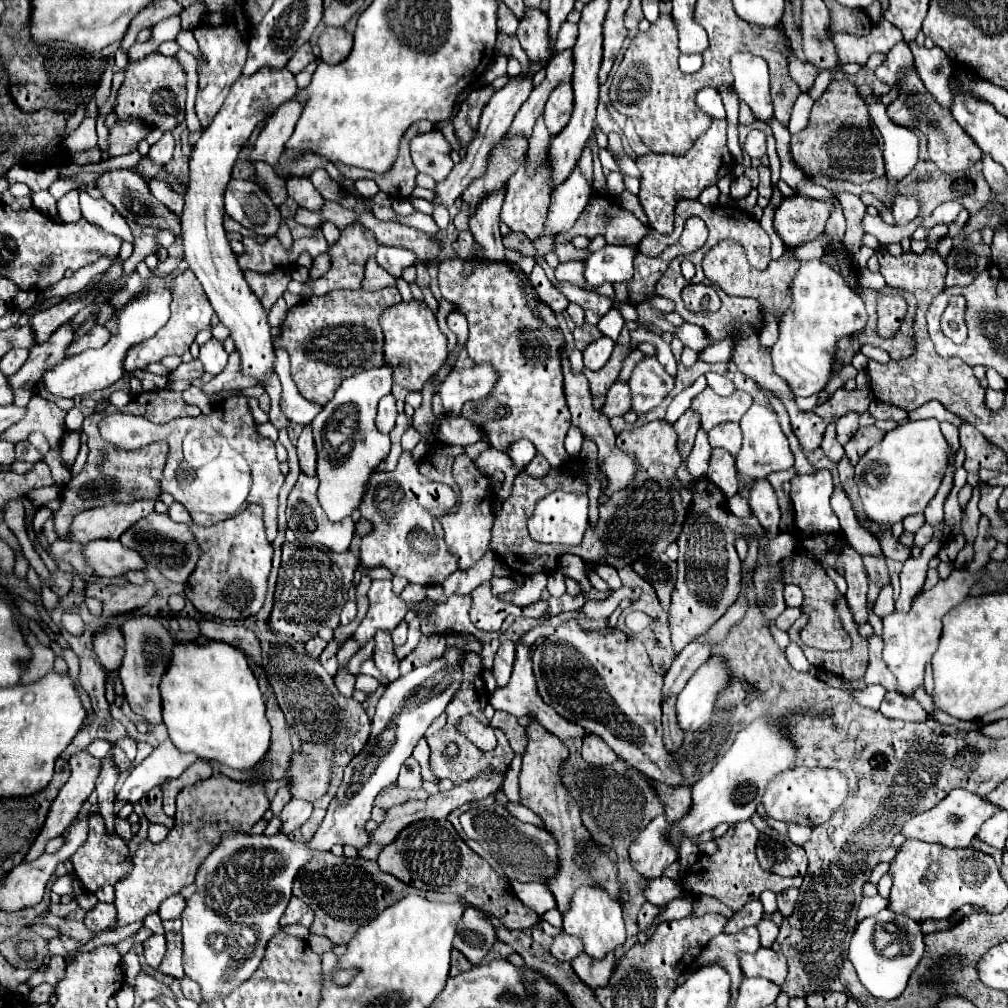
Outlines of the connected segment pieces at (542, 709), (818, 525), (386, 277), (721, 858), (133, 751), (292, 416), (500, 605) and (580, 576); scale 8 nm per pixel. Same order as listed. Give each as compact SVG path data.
M521 638L515 640L515 646L517 646L517 656L515 656L515 666L513 666L513 674L511 674L511 680L507 686L503 688L497 688L493 692L493 696L489 698L489 704L495 708L495 710L503 710L503 712L509 712L513 716L533 716L541 726L545 726L551 734L555 734L557 738L575 738L575 736L585 736L585 730L579 728L577 724L565 720L563 716L559 716L549 704L545 704L541 700L541 696L537 694L537 688L535 688L535 676L533 676L533 668L531 668L531 656L529 656L529 646L521 642Z
M825 468L815 470L813 474L795 476L791 480L791 500L795 500L795 536L797 536L795 554L809 556L813 560L819 560L821 564L831 566L831 568L835 568L837 562L843 564L845 580L847 580L847 586L849 586L845 598L851 604L853 620L861 626L861 624L867 622L869 580L867 580L867 572L865 572L865 566L863 566L863 556L851 544L847 544L845 534L839 526L839 518L835 516L835 512L829 504L829 494L833 494L833 490L835 490L833 476Z
M369 258L367 266L365 266L365 280L363 280L363 290L377 290L383 286L395 284L395 278L391 274L387 274L377 262L375 258Z
M751 820L729 826L729 830L717 840L719 850L713 856L701 856L701 860L697 860L691 866L691 872L687 870L683 874L683 880L681 880L683 888L691 894L715 896L723 904L727 904L729 908L733 908L737 912L739 908L743 908L745 902L759 898L759 894L763 890L771 890L775 894L781 894L783 890L787 890L791 886L801 886L801 878L775 876L773 872L767 872L759 866L759 862L755 858L757 840L759 840L759 830L755 828L755 824Z
M126 737L120 742L116 742L114 745L122 749L131 762L134 761L137 754L137 742L135 740Z
M275 348L275 356L277 356L275 372L277 372L277 376L281 380L281 386L283 386L283 390L281 390L281 412L291 422L295 422L295 424L301 424L301 426L309 424L317 416L317 412L321 410L321 406L311 404L309 400L305 400L299 394L299 390L297 390L291 374L289 374L289 358L287 358L287 354L283 350Z
M487 582L479 584L475 590L473 590L473 608L471 608L471 620L477 628L483 628L483 630L499 630L501 628L501 622L507 614L513 614L513 616L535 616L535 618L545 618L547 614L547 602L545 600L539 600L531 606L525 606L525 608L519 608L519 606L513 606L509 602L503 602L503 600L497 600L493 594L491 594L491 588Z
M565 554L561 560L559 560L559 568L557 568L561 574L569 576L569 578L575 578L575 582L581 584L581 594L589 594L591 590L595 590L589 582L589 578L585 576L583 568L581 568L581 558L579 556L573 556L573 554Z

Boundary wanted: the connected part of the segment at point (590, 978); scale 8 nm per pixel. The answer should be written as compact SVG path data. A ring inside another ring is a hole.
M585 952L579 954L571 966L575 968L577 976L591 988L599 988L605 986L609 982L609 976L615 968L615 956L613 952L607 954L603 960L591 960L591 956L587 956Z

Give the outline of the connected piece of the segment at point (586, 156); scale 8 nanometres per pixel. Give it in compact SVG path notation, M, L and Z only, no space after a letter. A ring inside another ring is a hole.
M589 148L583 150L583 156L581 156L581 160L579 160L579 168L581 168L581 172L587 176L587 180L593 178L593 162L591 162L591 150L589 150Z

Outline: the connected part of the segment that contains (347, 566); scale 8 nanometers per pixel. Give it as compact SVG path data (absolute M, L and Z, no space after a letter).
M359 520L355 524L353 536L347 552L331 552L327 548L307 548L299 544L285 542L283 544L283 562L279 568L279 580L275 590L275 606L271 612L269 626L277 632L287 634L293 640L307 642L317 634L319 626L337 628L339 612L343 604L349 600L349 586L353 580L353 572L359 566L359 544L361 538L371 532L373 524L369 520Z

